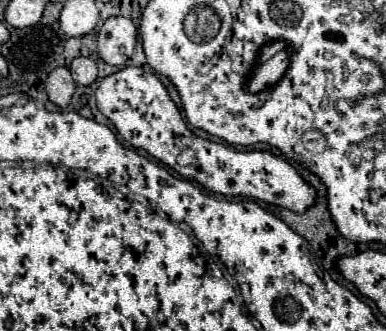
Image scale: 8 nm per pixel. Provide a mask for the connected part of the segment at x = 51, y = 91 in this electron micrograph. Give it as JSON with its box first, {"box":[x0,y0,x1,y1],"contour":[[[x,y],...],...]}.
{"box":[45,67,75,107],"contour":[[[67,67],[53,69],[45,81],[45,93],[47,93],[49,101],[59,107],[65,107],[71,101],[73,89],[75,89],[75,83],[73,83]]]}

